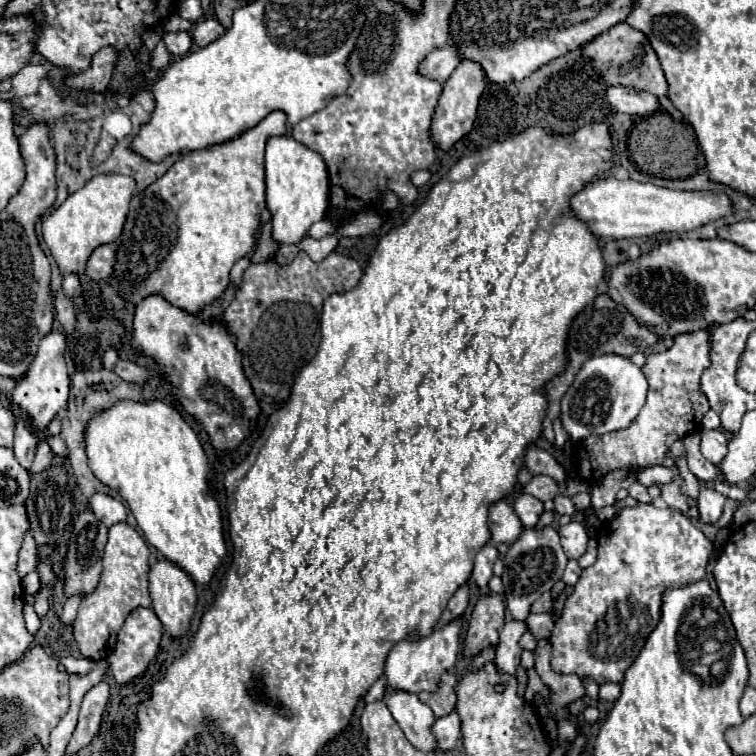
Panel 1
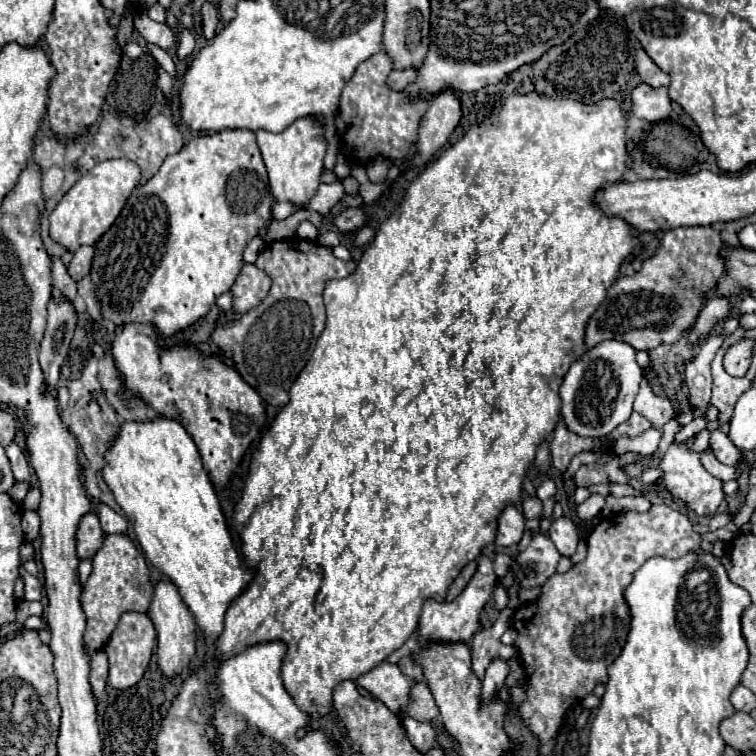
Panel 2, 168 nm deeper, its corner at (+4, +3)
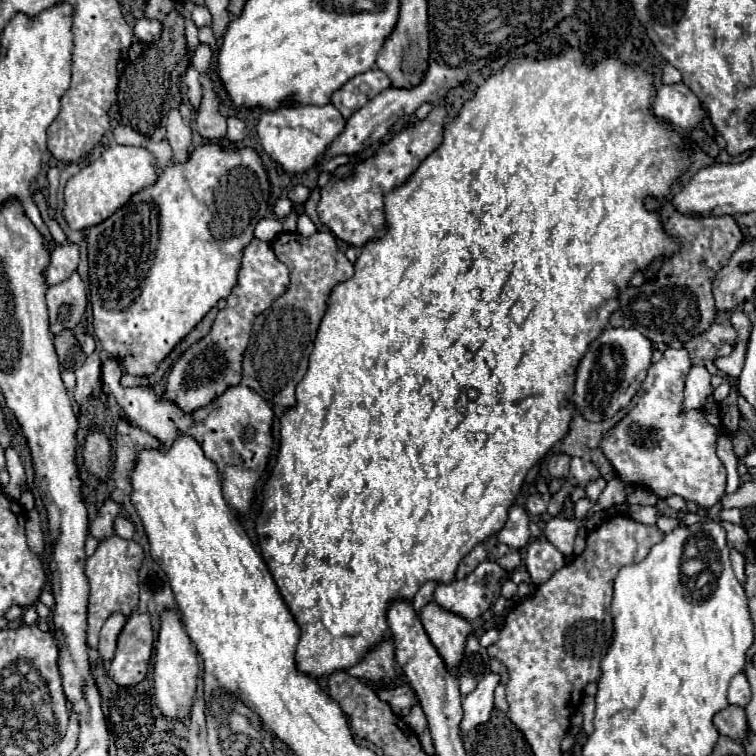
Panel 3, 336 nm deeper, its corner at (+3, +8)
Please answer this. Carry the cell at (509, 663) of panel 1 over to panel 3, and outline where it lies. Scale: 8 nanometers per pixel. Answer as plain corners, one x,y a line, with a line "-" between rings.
487,674
477,688
463,698
463,718
459,722
461,734
469,734
479,724
485,724
493,710
493,690
499,684
499,674

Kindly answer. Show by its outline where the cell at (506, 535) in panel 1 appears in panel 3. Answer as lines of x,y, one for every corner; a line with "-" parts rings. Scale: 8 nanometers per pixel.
511,506
509,510
509,518
505,522
505,526
499,530
497,534
499,542
511,546
511,548
523,548
525,544
529,544
531,540
531,532
529,532
529,516
527,510
523,506

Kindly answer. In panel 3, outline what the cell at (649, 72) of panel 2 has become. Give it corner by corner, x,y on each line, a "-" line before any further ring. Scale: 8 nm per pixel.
671,64
663,66
663,84
679,84
681,82
681,72
673,68

